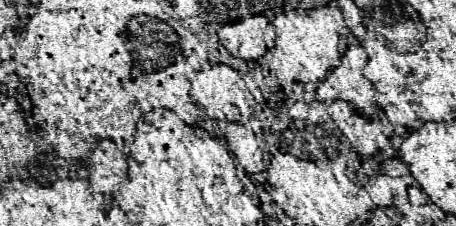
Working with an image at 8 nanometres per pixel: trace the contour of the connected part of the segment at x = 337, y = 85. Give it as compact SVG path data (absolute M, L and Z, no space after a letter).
M352 41L330 79L316 91L316 97L324 103L334 103L338 99L364 103L366 99L370 99L370 83L362 75L362 67L366 61L368 55L364 47L358 41Z

